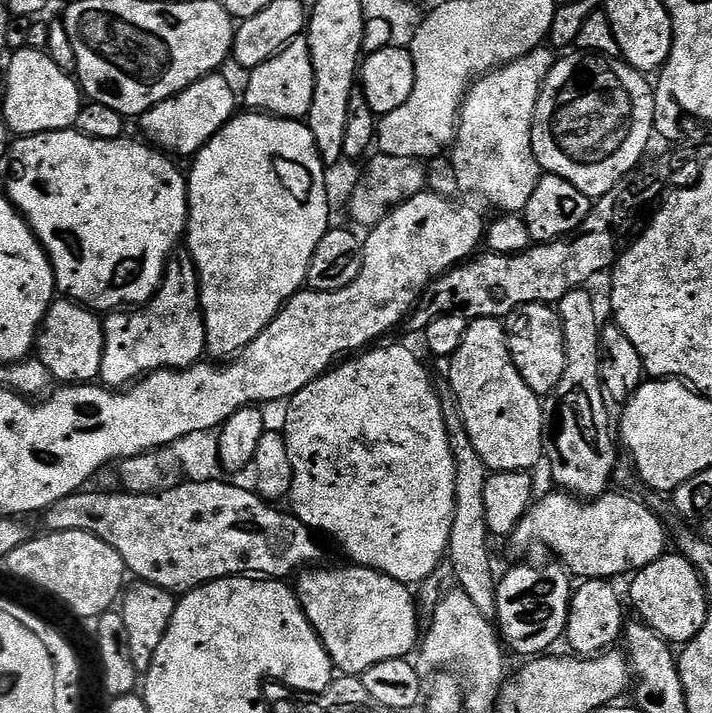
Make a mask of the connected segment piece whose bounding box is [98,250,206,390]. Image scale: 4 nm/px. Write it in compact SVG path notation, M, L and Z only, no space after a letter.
M186 250L173 252L164 268L164 281L160 283L160 288L154 294L154 298L132 311L113 310L103 317L102 323L104 357L98 380L103 387L123 390L133 382L147 376L149 372L183 370L201 363L206 352L204 312L200 309L200 275L196 273L196 264L192 261L192 255Z

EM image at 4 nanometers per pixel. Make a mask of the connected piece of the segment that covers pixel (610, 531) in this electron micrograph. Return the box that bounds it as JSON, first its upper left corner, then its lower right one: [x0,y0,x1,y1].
[510,490,670,580]

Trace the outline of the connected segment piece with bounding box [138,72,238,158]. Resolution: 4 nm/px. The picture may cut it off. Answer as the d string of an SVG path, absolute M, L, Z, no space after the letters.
M215 72L203 76L178 95L163 100L162 103L155 104L149 111L144 112L138 120L146 136L144 138L159 149L177 157L190 158L196 155L201 146L207 144L209 138L228 123L237 111L237 91L235 94L231 82L222 75L224 74Z

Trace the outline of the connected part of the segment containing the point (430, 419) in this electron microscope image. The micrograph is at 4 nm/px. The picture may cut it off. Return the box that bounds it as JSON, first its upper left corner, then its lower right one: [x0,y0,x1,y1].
[282,344,456,586]

